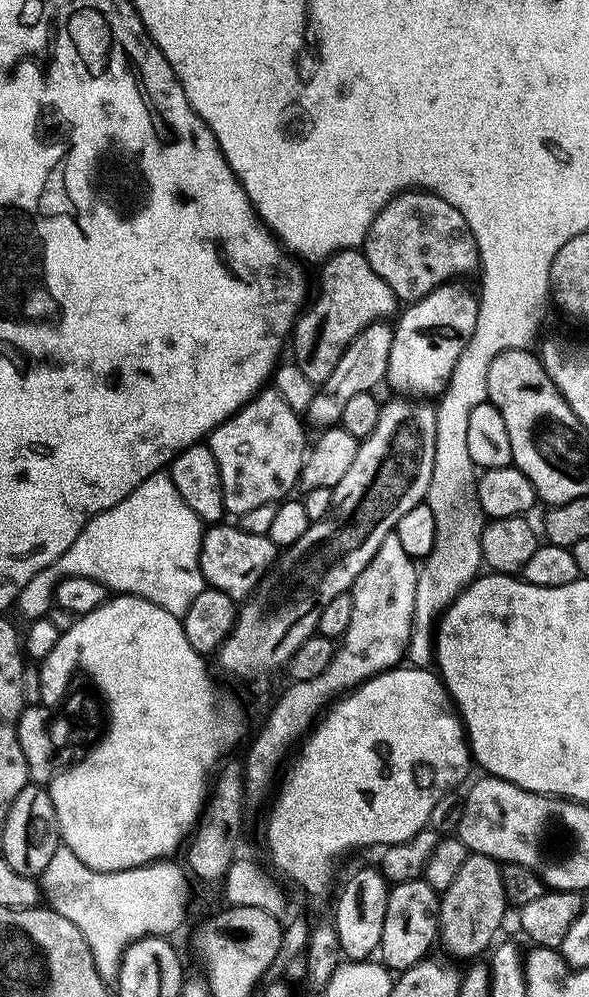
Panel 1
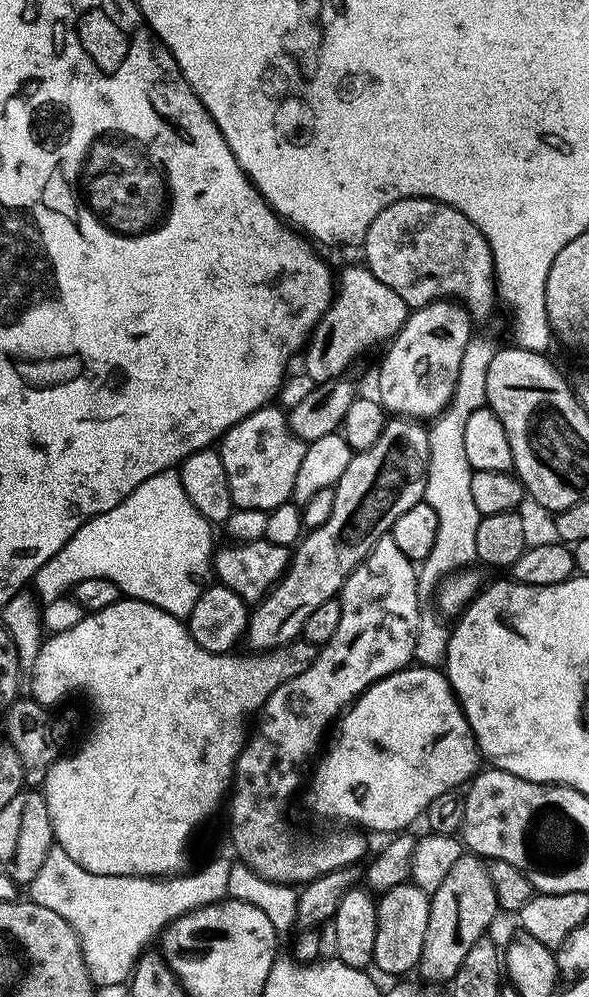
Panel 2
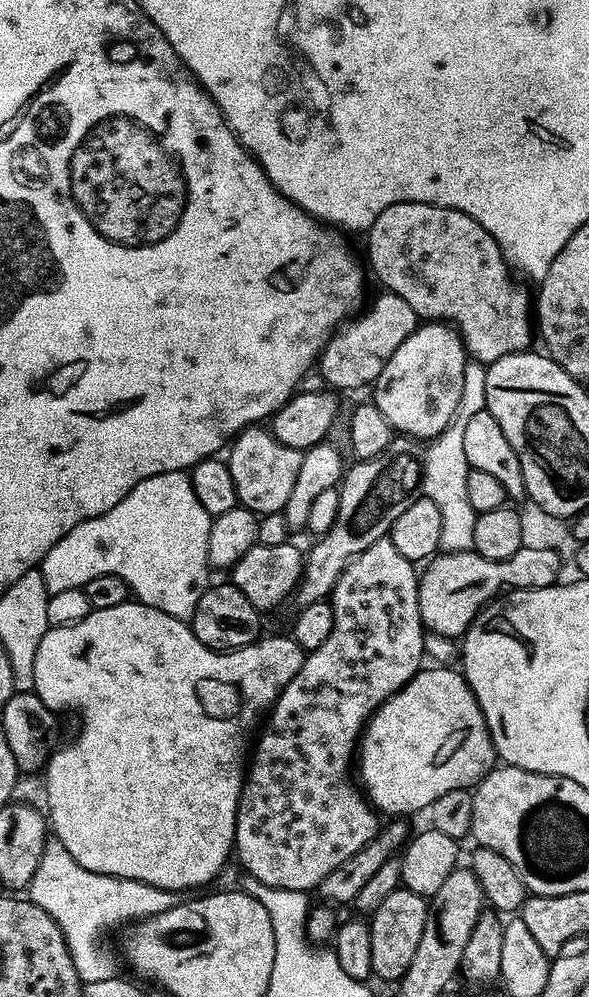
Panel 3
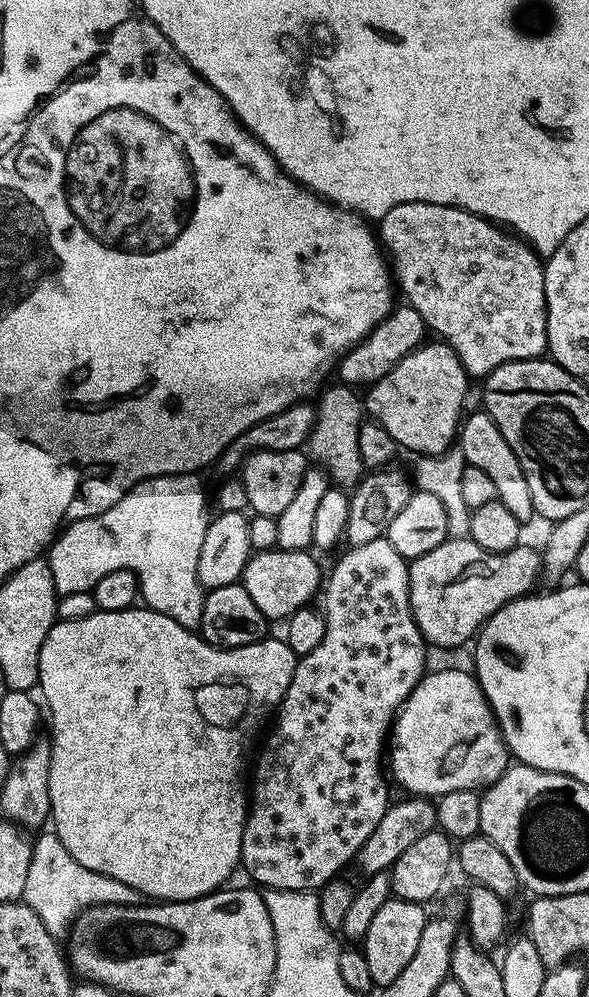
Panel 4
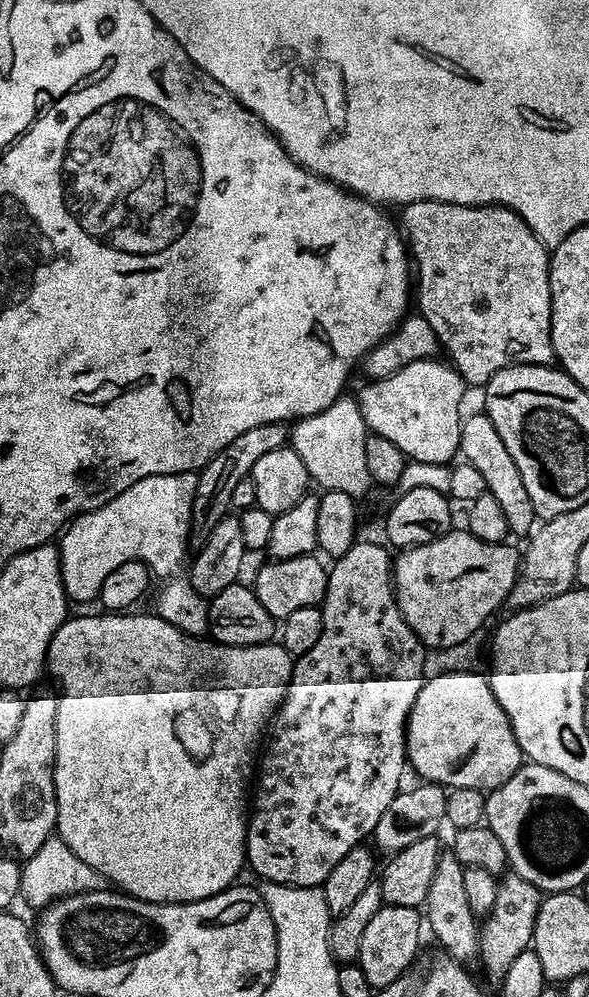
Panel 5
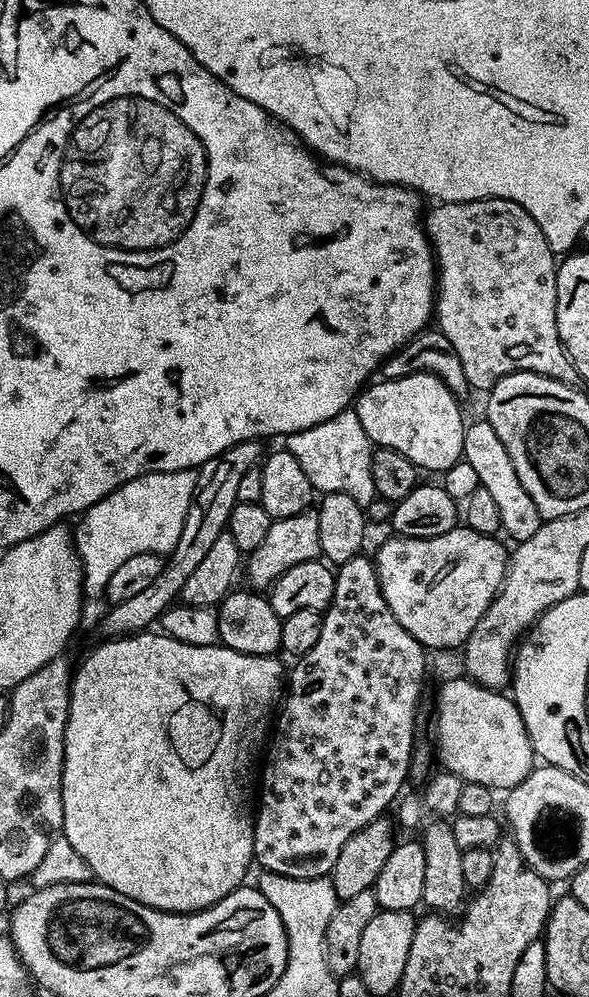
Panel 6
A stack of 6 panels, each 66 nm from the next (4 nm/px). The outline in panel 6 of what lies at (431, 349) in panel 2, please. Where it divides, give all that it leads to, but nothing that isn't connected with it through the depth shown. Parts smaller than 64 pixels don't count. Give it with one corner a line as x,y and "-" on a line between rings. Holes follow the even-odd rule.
427,370
412,372
409,376
383,383
373,383
367,390
361,391
354,404
358,422
362,422
362,430
366,430
373,445
398,450
398,454
406,454
406,458
410,458
410,462
423,471
425,468
428,472
443,474
450,466
454,466
457,459
464,454
466,419
464,420
463,414
456,409
458,398
448,391
447,383

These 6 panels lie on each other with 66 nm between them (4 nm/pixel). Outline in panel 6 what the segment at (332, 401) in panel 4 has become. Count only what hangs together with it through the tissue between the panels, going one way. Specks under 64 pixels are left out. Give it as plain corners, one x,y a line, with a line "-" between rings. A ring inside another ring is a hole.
355,410
338,414
318,426
310,426
301,432
292,432
282,440
283,451
298,458
298,466
306,470
306,478
310,478
317,493
350,494
350,498
354,498
354,502
361,506
368,506
371,500
377,499
374,477
370,475
373,447
366,430
362,430
362,422
358,422

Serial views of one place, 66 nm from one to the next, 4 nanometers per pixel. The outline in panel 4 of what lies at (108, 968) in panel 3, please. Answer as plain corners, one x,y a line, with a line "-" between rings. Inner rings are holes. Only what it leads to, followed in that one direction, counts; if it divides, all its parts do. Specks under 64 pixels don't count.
44,830
37,836
40,837
32,840
30,870
26,874
22,900
34,910
34,914
38,914
38,918
42,918
42,926
46,926
52,936
63,937
63,932
65,935
71,929
76,917
94,905
137,903
138,894
132,887
82,866
70,850
62,846
55,831

